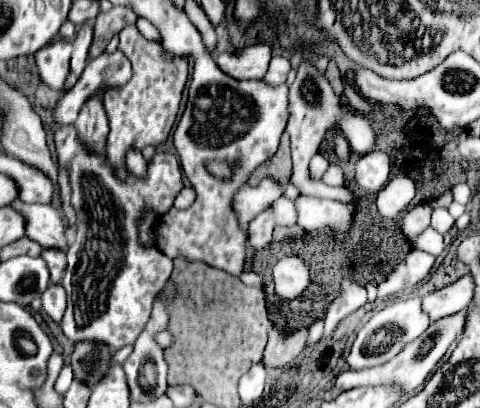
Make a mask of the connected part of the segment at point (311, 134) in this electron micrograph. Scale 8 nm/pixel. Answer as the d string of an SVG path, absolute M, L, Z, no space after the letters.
M312 58L302 60L302 64L298 66L298 76L296 76L294 84L290 86L290 106L288 106L288 112L290 112L290 120L288 120L286 132L290 134L290 140L292 140L292 162L294 162L292 182L300 188L300 194L304 194L304 196L328 198L328 196L332 196L332 188L324 186L322 182L312 180L310 174L308 174L310 158L318 152L318 146L324 140L326 132L330 128L334 128L334 126L340 128L342 134L348 138L352 152L356 152L360 156L372 152L374 146L376 146L374 122L368 116L364 116L360 112L352 114L350 110L346 110L346 106L342 106L340 96L334 92L330 80L326 78L324 72L318 70L318 66L316 66L316 62Z

